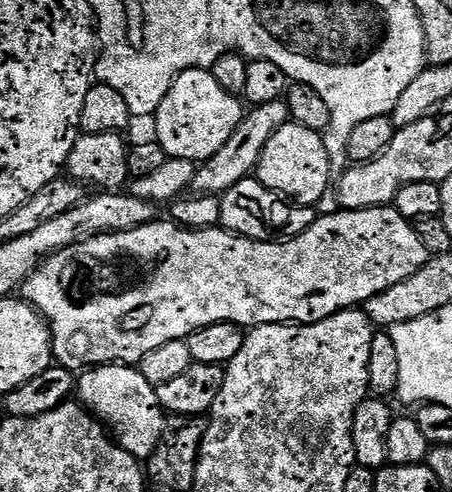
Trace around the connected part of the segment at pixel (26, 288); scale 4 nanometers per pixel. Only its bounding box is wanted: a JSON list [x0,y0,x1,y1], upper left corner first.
[20,207,432,371]

